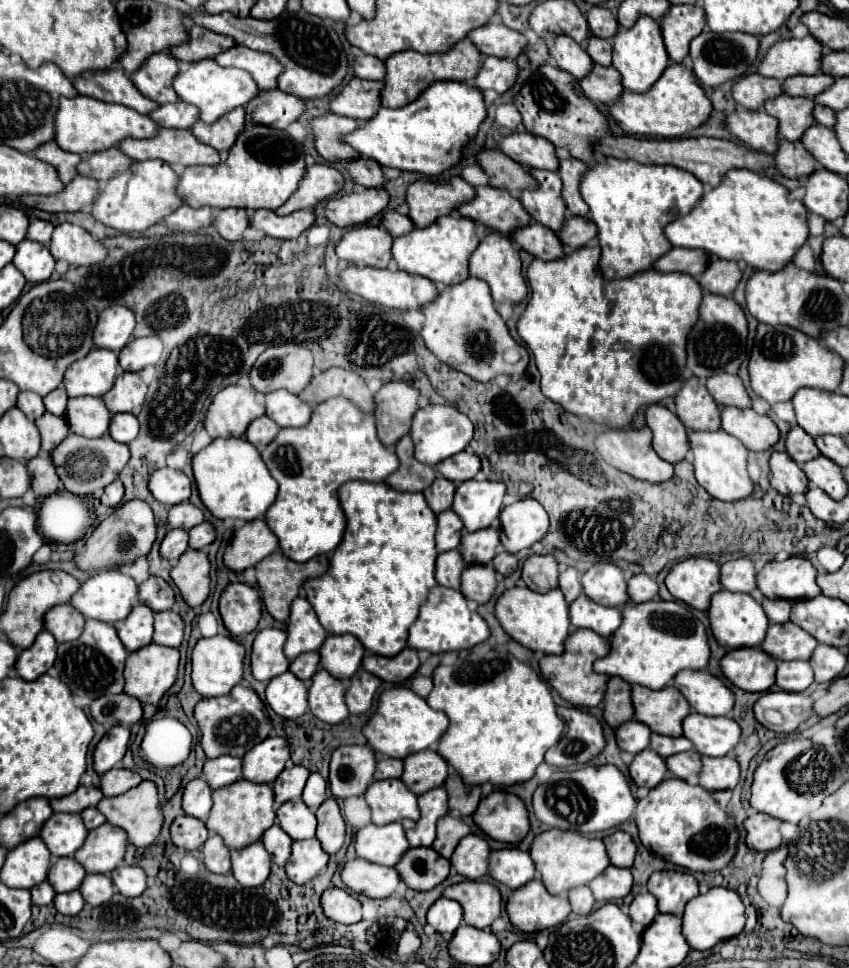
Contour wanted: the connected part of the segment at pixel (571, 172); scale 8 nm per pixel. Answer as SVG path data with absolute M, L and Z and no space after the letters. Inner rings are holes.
M565 158L565 160L559 160L559 176L563 180L563 190L561 190L561 196L567 204L567 210L571 214L577 214L577 216L587 216L589 214L589 208L587 204L583 202L581 194L579 194L579 180L581 180L581 174L587 170L587 164L577 160L577 158Z

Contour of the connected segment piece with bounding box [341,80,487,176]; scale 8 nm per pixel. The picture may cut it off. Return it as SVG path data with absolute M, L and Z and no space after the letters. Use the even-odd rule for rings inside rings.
M437 80L417 100L403 108L379 108L379 112L363 122L341 140L365 158L377 160L381 166L393 166L397 170L419 172L425 176L437 176L443 170L457 164L461 148L475 136L479 124L487 116L483 94L465 82Z

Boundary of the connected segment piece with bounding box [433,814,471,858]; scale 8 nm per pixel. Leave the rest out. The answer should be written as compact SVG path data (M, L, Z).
M447 814L437 822L437 838L433 842L433 850L445 858L451 858L459 840L467 834L471 834L471 828L461 818L453 818Z

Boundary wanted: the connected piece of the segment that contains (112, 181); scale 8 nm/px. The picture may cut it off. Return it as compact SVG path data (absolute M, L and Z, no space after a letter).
M161 160L135 162L125 172L111 176L105 184L99 186L99 194L91 204L91 216L119 232L143 232L169 216L169 212L181 204L181 198L175 194L175 184L177 174L169 168L169 164Z

